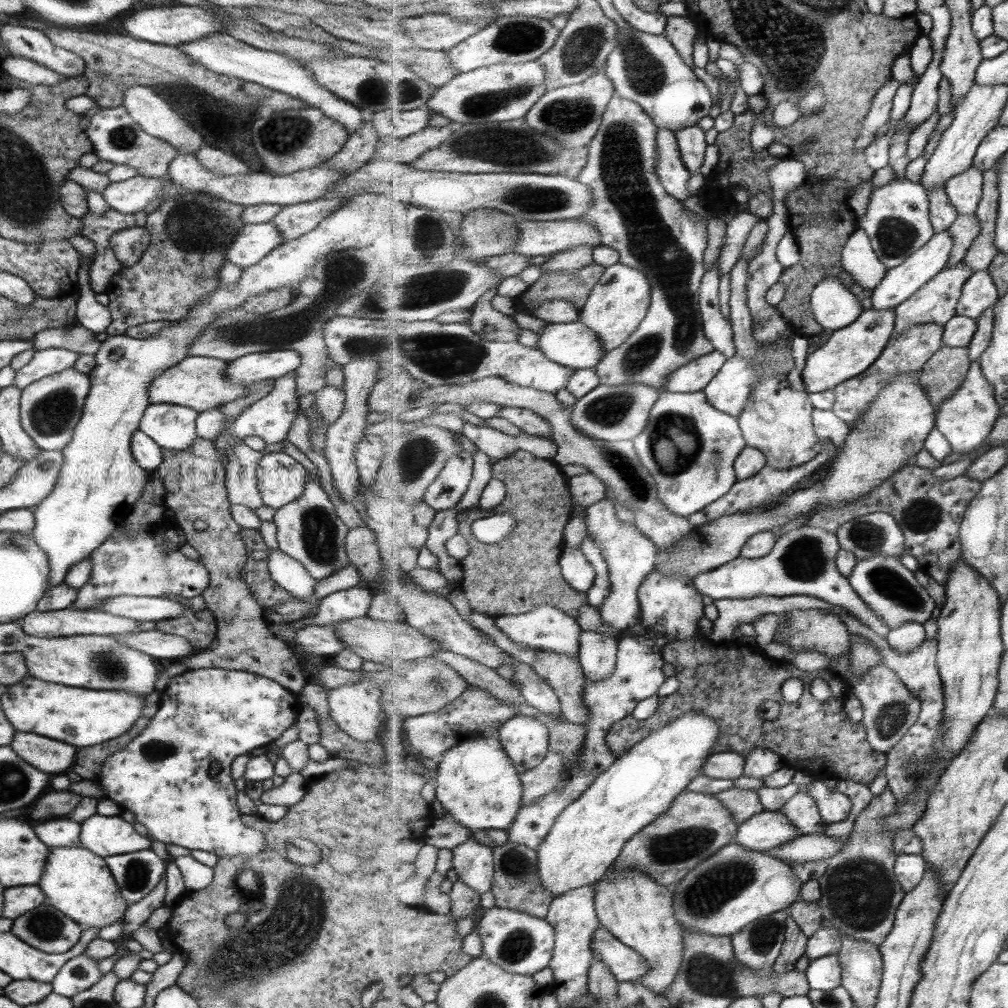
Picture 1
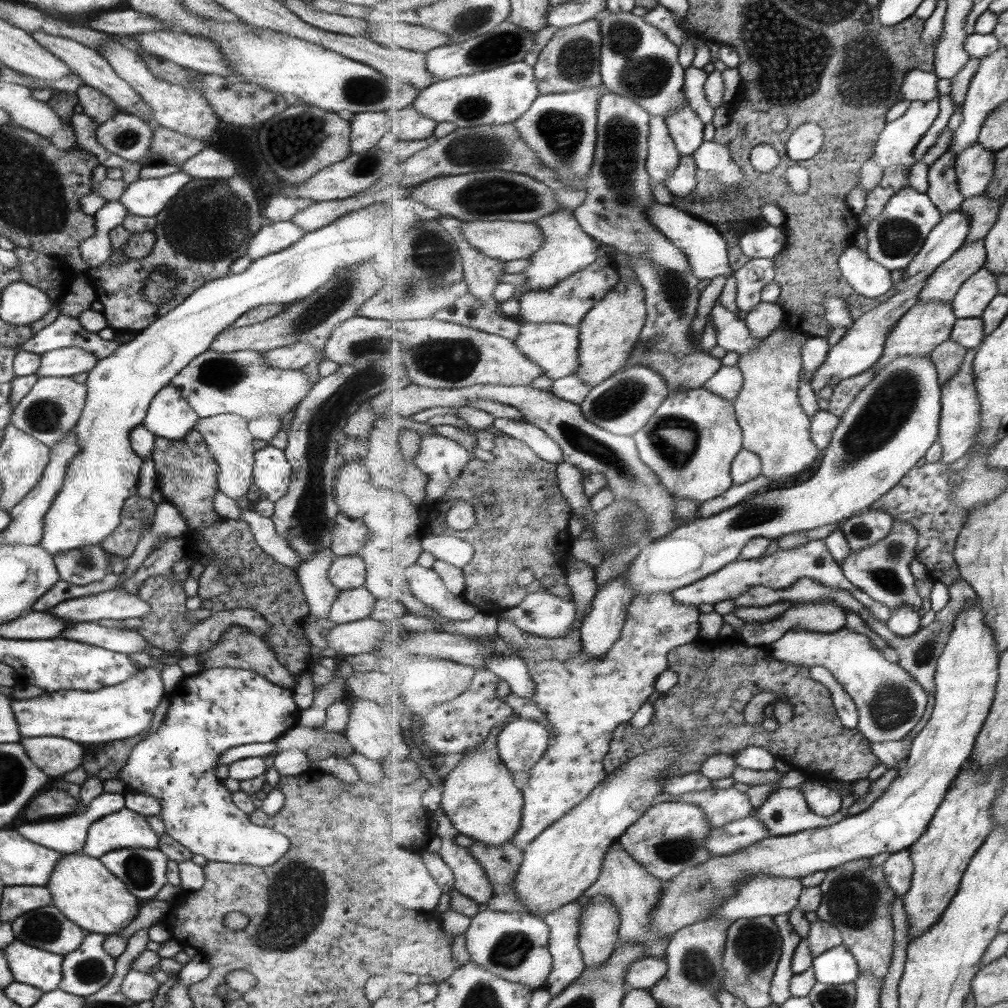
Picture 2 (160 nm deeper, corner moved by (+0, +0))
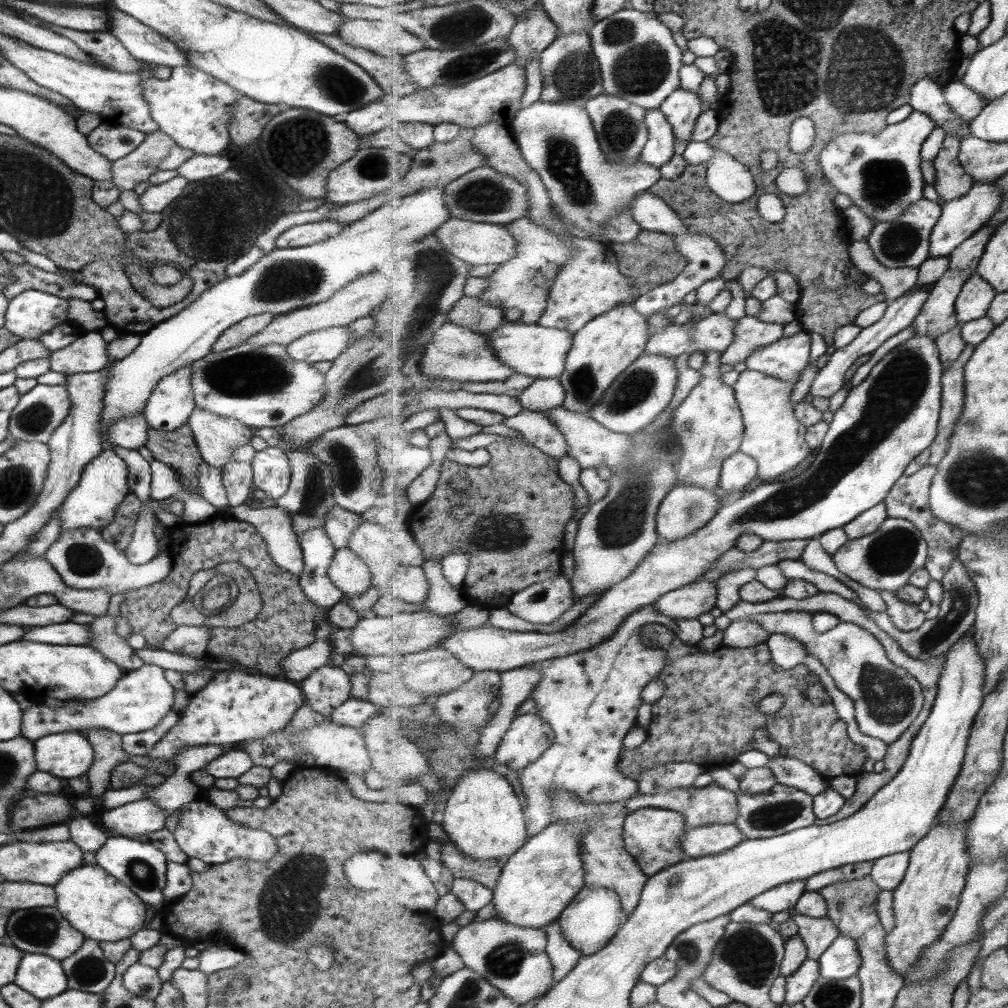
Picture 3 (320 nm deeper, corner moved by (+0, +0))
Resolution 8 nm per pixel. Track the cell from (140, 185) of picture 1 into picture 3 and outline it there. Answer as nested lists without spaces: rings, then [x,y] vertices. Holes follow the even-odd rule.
[[[177,175],[167,182],[150,187],[139,198],[141,210],[149,213],[161,213],[187,186],[188,181]]]

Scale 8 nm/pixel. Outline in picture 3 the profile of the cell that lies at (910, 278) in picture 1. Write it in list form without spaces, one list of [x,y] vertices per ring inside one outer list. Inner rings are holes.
[[[997,180],[986,181],[985,183],[974,183],[974,186],[963,196],[942,204],[942,218],[935,225],[931,233],[930,256],[949,257],[950,254],[960,245],[970,239],[977,231],[990,222],[1003,203],[1003,190],[999,188]]]

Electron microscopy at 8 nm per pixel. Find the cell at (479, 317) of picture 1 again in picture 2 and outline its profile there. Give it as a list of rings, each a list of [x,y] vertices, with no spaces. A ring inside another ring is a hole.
[[[443,214],[439,221],[456,240],[463,259],[464,280],[468,284],[468,292],[481,299],[490,311],[499,313],[500,302],[494,297],[494,292],[499,278],[506,273],[507,261],[490,257],[471,244],[463,234],[464,221],[460,218]]]

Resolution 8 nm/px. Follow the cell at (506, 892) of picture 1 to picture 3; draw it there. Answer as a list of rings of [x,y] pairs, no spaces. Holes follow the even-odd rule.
[[[453,841],[439,843],[442,848],[440,861],[453,873],[455,879],[470,878],[494,890],[507,859],[479,860],[461,852]]]

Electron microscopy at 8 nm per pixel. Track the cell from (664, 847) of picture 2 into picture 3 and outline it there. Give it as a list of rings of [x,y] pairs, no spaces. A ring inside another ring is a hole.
[[[641,807],[629,813],[624,824],[626,849],[635,857],[647,876],[691,859],[681,846],[681,835],[689,829],[685,815],[665,808]]]

